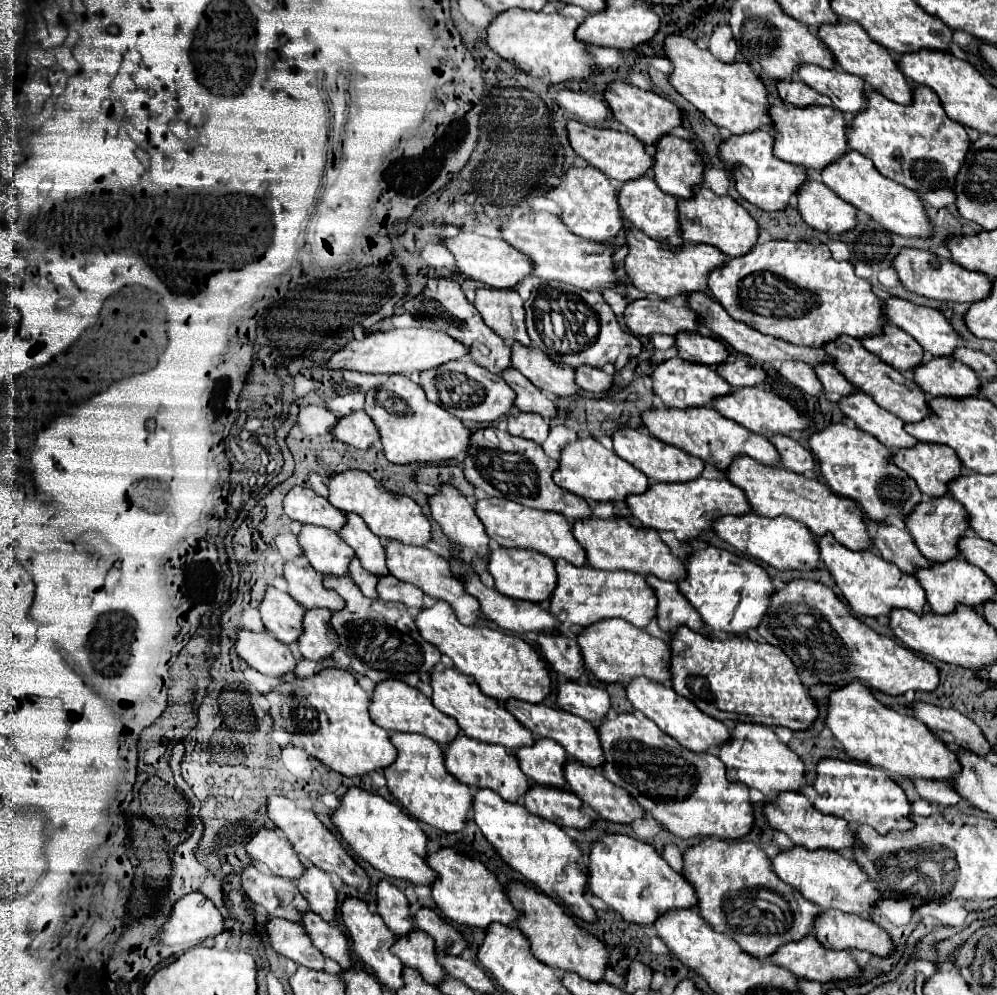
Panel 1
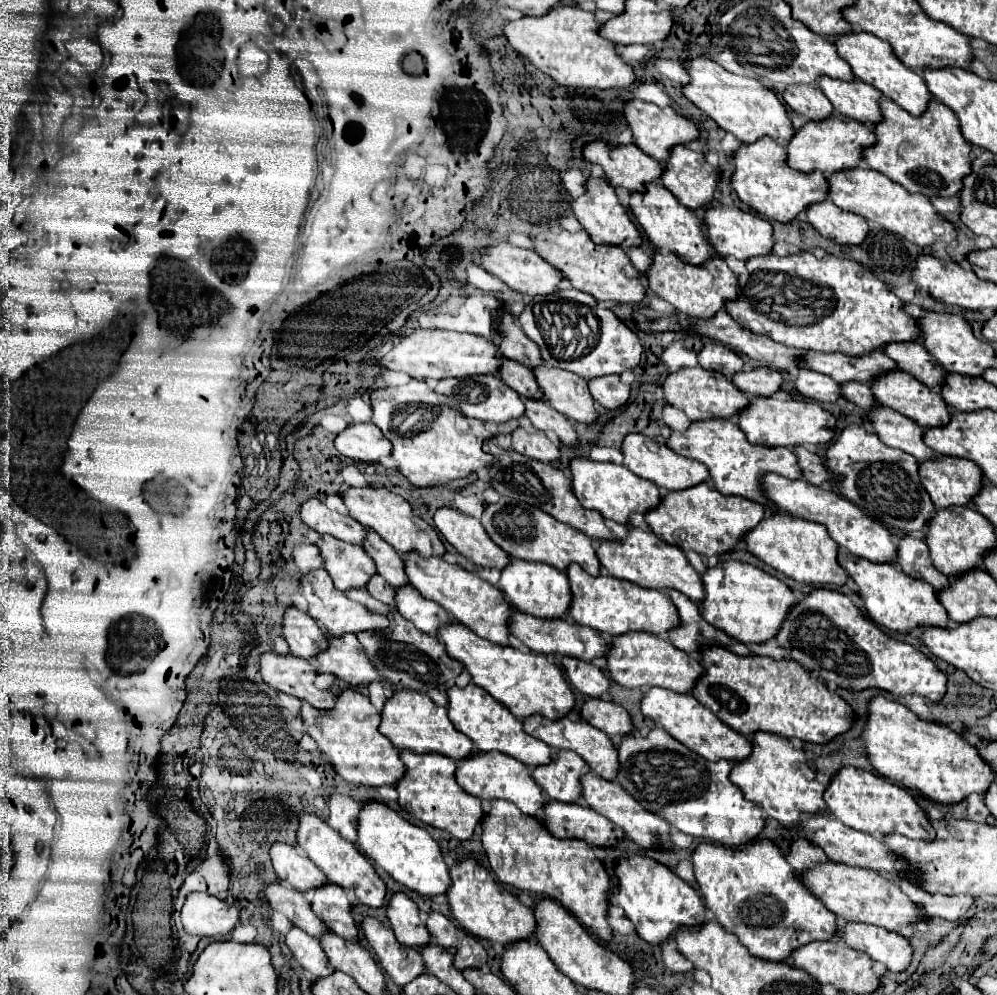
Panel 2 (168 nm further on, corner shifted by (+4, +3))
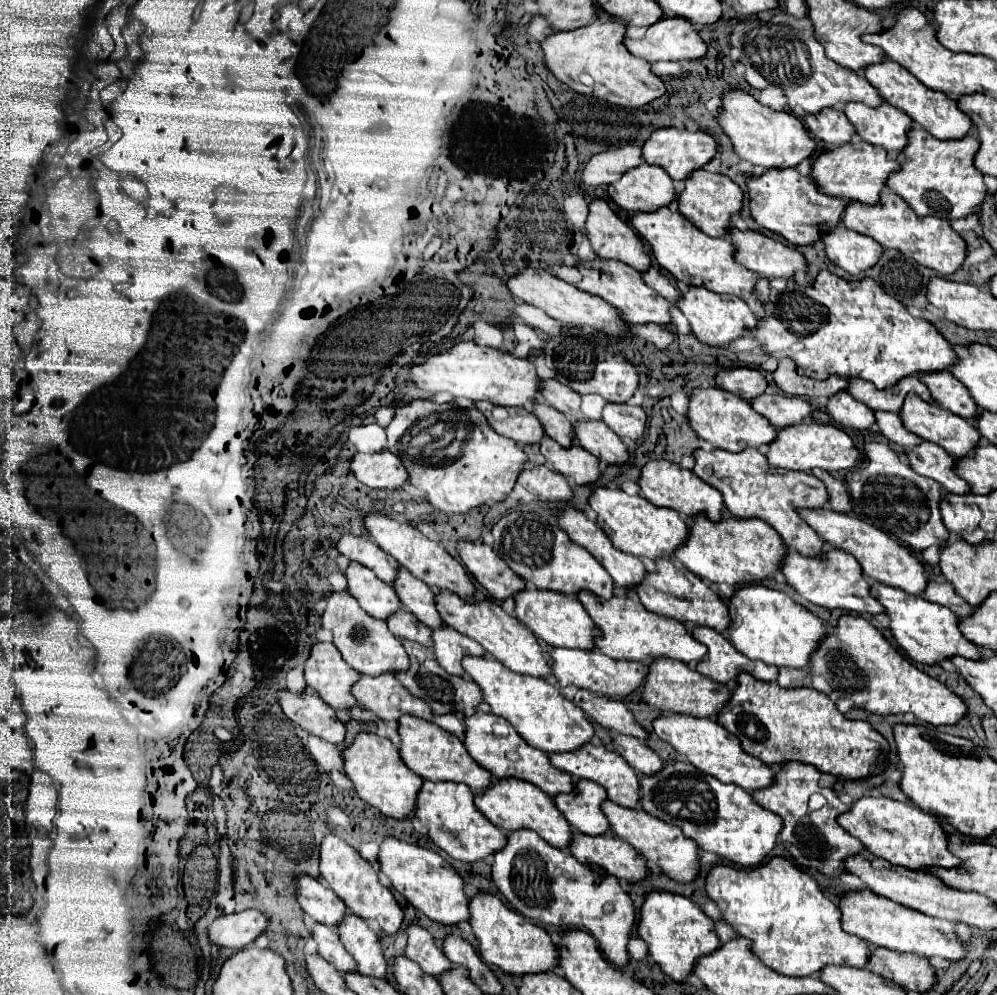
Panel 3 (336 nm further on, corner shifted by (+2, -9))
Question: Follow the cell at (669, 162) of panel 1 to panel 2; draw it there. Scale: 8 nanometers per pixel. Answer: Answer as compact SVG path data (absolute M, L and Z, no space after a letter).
M675 145L665 163L661 181L689 209L701 209L713 201L719 167L711 167L703 153Z

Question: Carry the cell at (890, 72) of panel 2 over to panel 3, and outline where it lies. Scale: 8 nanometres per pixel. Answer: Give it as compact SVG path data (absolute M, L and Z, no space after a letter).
M891 59L867 67L863 71L863 77L881 93L881 97L887 103L905 111L917 125L921 125L927 133L935 135L937 139L963 139L973 129L973 121L967 119L967 115L957 107L955 97L947 97L945 93L939 93L939 91L925 87L905 67L901 67L899 63L895 63Z

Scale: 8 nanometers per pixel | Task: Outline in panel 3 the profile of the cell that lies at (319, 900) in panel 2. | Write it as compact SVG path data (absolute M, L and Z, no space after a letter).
M345 915L337 927L341 943L355 957L361 975L387 979L387 959L379 945L379 935L357 915Z

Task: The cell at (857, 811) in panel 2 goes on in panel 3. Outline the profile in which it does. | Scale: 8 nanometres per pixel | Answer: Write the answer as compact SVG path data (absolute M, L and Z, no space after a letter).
M863 797L855 801L851 811L843 813L837 821L849 835L857 837L869 853L893 865L901 865L913 871L929 871L933 867L951 869L963 865L963 861L947 849L949 837L941 823L915 805L889 797Z

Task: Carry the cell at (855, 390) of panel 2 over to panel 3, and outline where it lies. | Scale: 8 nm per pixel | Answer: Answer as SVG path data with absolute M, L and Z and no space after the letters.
M877 411L877 425L881 429L881 433L901 445L901 447L915 447L915 445L921 445L923 439L919 439L917 435L913 435L909 429L905 429L905 425L901 423L901 417L897 413L883 413L883 411Z

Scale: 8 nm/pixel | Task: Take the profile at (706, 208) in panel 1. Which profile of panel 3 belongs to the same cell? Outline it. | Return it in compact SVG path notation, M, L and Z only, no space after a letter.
M733 229L731 241L737 247L735 259L765 279L791 279L797 271L807 271L807 259L801 251L771 239L759 231Z

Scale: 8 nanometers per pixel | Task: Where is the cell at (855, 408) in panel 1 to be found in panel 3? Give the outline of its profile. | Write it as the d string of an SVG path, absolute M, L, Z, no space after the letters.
M923 441L907 457L909 457L911 467L919 475L935 479L945 491L949 491L953 495L969 495L971 493L969 483L965 483L965 479L957 477L953 471L955 457L951 457L945 449L937 447L935 443Z

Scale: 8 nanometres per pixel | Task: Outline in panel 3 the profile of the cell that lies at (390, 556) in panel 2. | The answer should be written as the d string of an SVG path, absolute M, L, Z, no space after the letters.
M401 569L401 573L397 575L397 581L393 583L393 589L401 597L403 609L413 613L423 625L427 625L429 629L445 627L445 623L435 607L435 593L429 585L425 585L423 581L413 577L407 569Z

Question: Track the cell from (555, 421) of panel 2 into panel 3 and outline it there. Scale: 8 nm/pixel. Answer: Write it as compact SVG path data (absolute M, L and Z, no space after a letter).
M545 437L541 441L541 453L553 471L561 473L563 477L571 477L575 485L593 485L601 479L599 461L579 445L563 449L557 441Z

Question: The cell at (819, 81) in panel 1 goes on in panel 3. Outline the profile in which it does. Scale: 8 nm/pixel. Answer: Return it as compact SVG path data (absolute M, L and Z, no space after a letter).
M847 103L845 115L863 141L883 147L885 151L903 151L907 145L907 133L913 129L911 117L889 103L883 103L877 109L861 103Z

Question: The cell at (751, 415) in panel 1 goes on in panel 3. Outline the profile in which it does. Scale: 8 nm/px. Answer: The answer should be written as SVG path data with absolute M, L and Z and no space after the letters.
M801 423L795 427L785 427L777 433L775 441L769 443L767 459L773 467L781 467L787 471L851 471L861 465L861 455L855 449L851 437L837 429L835 425L819 425L819 423Z

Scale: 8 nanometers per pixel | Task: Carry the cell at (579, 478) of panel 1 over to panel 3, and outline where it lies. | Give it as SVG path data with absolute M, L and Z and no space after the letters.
M595 487L593 495L589 497L589 507L597 513L599 527L611 539L613 547L635 557L649 557L649 559L659 559L665 555L669 557L689 537L689 525L687 521L679 519L677 511L655 507L647 499L639 495L631 497L621 489Z

